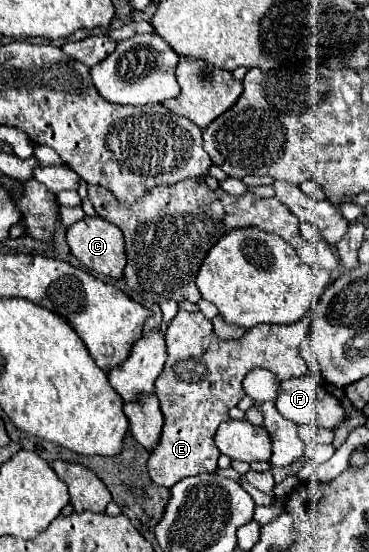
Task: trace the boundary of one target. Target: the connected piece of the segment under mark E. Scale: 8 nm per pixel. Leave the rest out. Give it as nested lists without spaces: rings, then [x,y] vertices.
[[[180,310],[170,320],[170,324],[166,328],[168,360],[164,364],[162,374],[154,382],[154,390],[156,390],[156,396],[160,400],[160,410],[162,410],[162,416],[164,416],[164,426],[162,426],[160,440],[150,450],[150,458],[148,458],[148,474],[158,486],[172,488],[182,478],[216,470],[216,460],[218,460],[220,452],[214,444],[214,434],[216,434],[218,426],[228,420],[228,410],[234,408],[244,398],[242,380],[250,370],[254,370],[254,368],[270,370],[278,376],[278,380],[304,376],[306,362],[300,358],[298,346],[300,346],[302,338],[308,336],[310,322],[312,322],[312,312],[308,312],[294,326],[262,324],[262,326],[254,326],[254,328],[246,330],[246,334],[238,340],[220,340],[212,330],[212,322],[206,320],[200,312],[190,314],[190,312]]]

